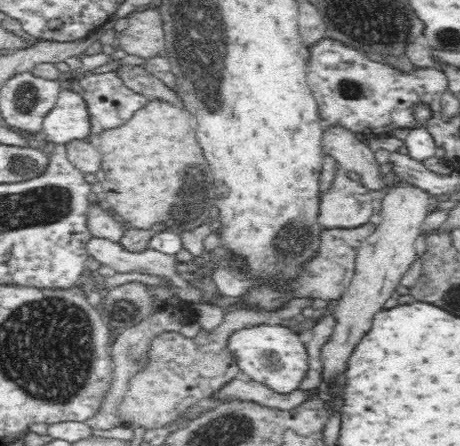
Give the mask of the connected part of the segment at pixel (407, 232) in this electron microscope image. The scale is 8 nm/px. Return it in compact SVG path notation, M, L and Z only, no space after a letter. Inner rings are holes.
M396 180L386 197L382 198L382 210L379 212L382 222L375 226L372 235L358 244L356 254L354 254L352 278L340 298L332 302L324 312L328 315L332 314L334 326L332 326L332 334L330 334L328 342L324 342L320 348L322 362L320 378L322 378L322 382L319 387L310 390L296 389L290 393L280 394L262 382L232 380L219 390L219 394L231 394L241 400L281 411L291 411L308 399L320 401L320 405L326 406L328 410L332 410L336 404L340 404L342 396L344 396L342 376L346 372L348 358L350 358L352 350L362 340L362 336L370 330L372 318L368 318L368 316L376 314L378 310L384 308L384 300L392 296L400 284L401 277L417 258L414 240L421 234L423 221L427 216L428 198L429 195L423 190L400 180Z

